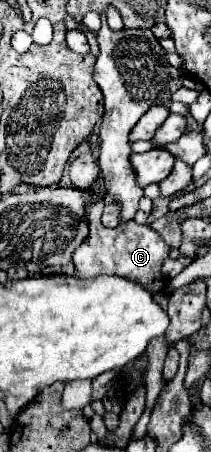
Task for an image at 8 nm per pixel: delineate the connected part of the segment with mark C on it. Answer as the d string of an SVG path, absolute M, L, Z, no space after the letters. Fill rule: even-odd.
M98 179L88 188L88 192L94 198L94 201L89 203L85 209L90 234L82 242L82 246L74 252L74 264L76 264L80 278L94 278L96 274L114 274L114 276L124 276L128 280L138 280L152 294L164 290L166 282L162 278L160 268L162 268L164 258L168 256L168 246L148 224L140 226L134 220L121 223L112 230L104 228L100 221L105 205L103 200L105 193L100 188L101 182L102 179Z

